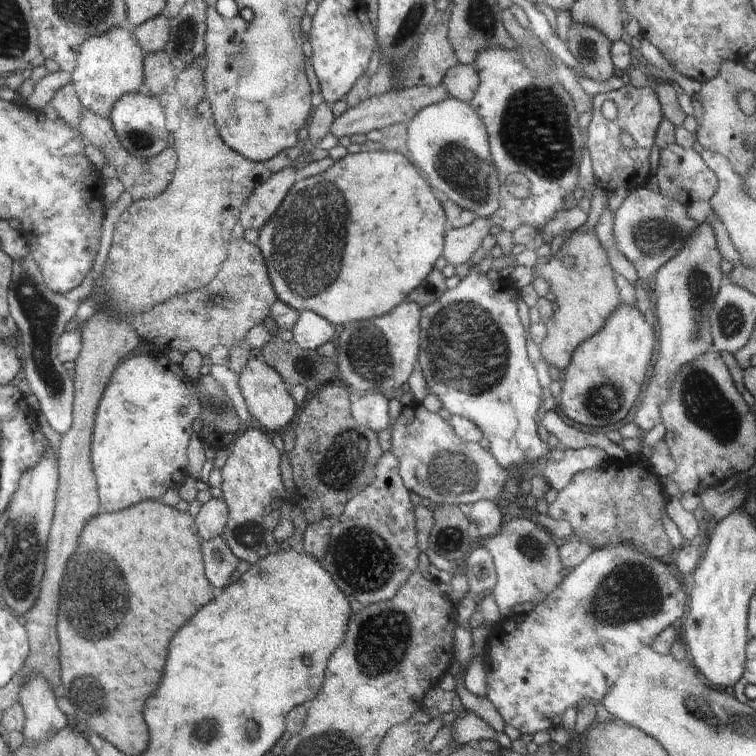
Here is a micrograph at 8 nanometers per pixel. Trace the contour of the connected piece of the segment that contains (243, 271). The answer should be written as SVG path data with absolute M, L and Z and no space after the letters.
M244 236L234 237L229 240L228 254L225 262L221 264L220 272L205 287L173 296L149 311L135 312L130 318L143 340L152 342L157 347L180 350L183 354L189 350L197 350L203 356L208 356L213 346L224 345L231 349L236 343L244 340L251 328L262 324L264 318L269 316L272 305L277 300L261 250Z

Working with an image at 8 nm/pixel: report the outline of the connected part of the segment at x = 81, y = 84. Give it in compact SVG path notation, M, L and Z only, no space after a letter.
M131 25L118 27L105 35L94 35L86 40L81 46L77 67L72 73L72 84L85 108L111 119L118 100L144 91L145 55Z

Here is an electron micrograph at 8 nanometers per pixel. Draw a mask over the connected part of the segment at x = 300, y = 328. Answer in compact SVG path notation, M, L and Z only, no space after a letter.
M312 311L299 312L292 327L292 340L303 349L317 350L334 338L334 328L325 317Z

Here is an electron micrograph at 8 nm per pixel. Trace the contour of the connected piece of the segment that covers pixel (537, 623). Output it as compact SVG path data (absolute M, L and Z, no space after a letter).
M628 542L593 550L570 570L561 584L529 613L512 614L489 630L482 656L486 663L485 697L492 702L506 725L521 735L554 726L554 718L566 708L578 708L580 700L598 704L628 668L629 660L686 612L686 596L660 560L638 552Z

